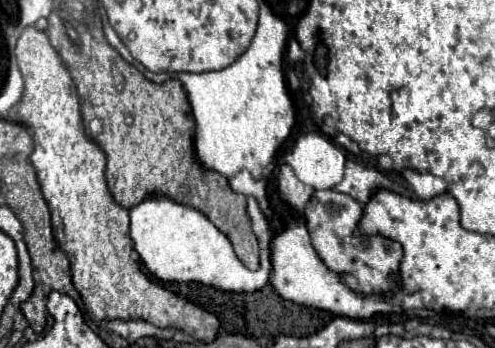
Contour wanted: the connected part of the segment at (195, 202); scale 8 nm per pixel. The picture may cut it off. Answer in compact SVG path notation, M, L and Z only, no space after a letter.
M55 47L67 65L79 93L81 113L83 121L91 123L91 119L101 119L103 131L95 137L95 143L105 151L107 155L107 185L117 199L119 205L125 209L135 207L145 195L169 195L177 203L195 207L197 211L203 211L219 231L223 231L237 253L237 257L249 267L259 267L259 245L251 229L251 221L247 215L247 199L241 193L235 193L229 187L229 181L211 169L205 169L201 161L197 159L195 147L193 147L193 133L195 133L195 117L191 111L191 105L187 101L187 93L183 91L181 81L171 79L165 84L151 83L147 81L137 67L127 63L113 47Z

